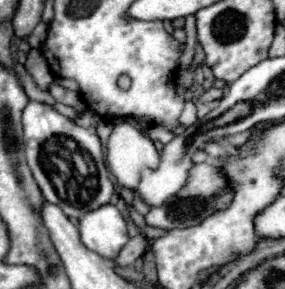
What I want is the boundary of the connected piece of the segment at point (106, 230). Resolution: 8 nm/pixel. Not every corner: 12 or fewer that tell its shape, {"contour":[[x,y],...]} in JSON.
{"contour":[[114,204],[78,220],[84,246],[108,260],[130,240]]}

